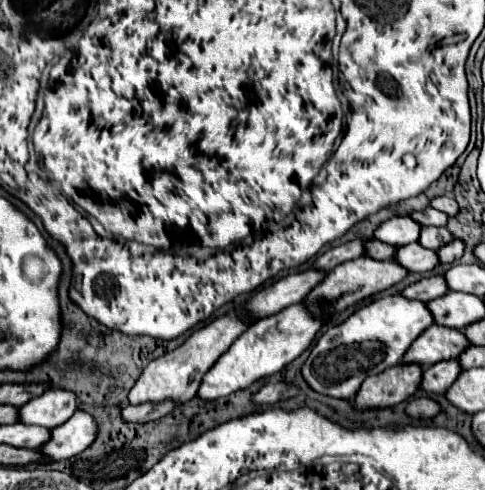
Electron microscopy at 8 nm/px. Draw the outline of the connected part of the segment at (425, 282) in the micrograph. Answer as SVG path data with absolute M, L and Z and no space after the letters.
M430 276L430 278L422 278L420 282L408 286L402 294L410 300L422 300L422 302L430 302L438 296L444 296L448 292L448 284L444 276Z

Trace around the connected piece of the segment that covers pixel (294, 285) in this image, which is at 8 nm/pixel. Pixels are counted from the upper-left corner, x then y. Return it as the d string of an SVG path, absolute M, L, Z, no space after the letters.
M310 268L306 272L288 274L288 276L280 278L278 282L274 282L272 286L256 292L244 304L244 308L248 312L252 312L256 318L272 316L272 314L280 312L282 308L302 302L324 278L326 278L326 272L316 270L316 268Z

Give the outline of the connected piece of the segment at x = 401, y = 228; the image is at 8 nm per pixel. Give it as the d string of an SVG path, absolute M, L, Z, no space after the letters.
M392 216L390 220L382 222L376 228L374 238L386 244L394 244L394 246L406 246L412 242L418 242L420 228L422 226L416 220L412 220L410 216Z

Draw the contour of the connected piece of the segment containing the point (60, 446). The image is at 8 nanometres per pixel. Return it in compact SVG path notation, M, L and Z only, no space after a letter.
M76 410L70 420L52 430L50 442L44 448L40 448L40 452L48 454L54 460L78 456L98 438L98 432L100 426L94 420L94 416L84 410Z

